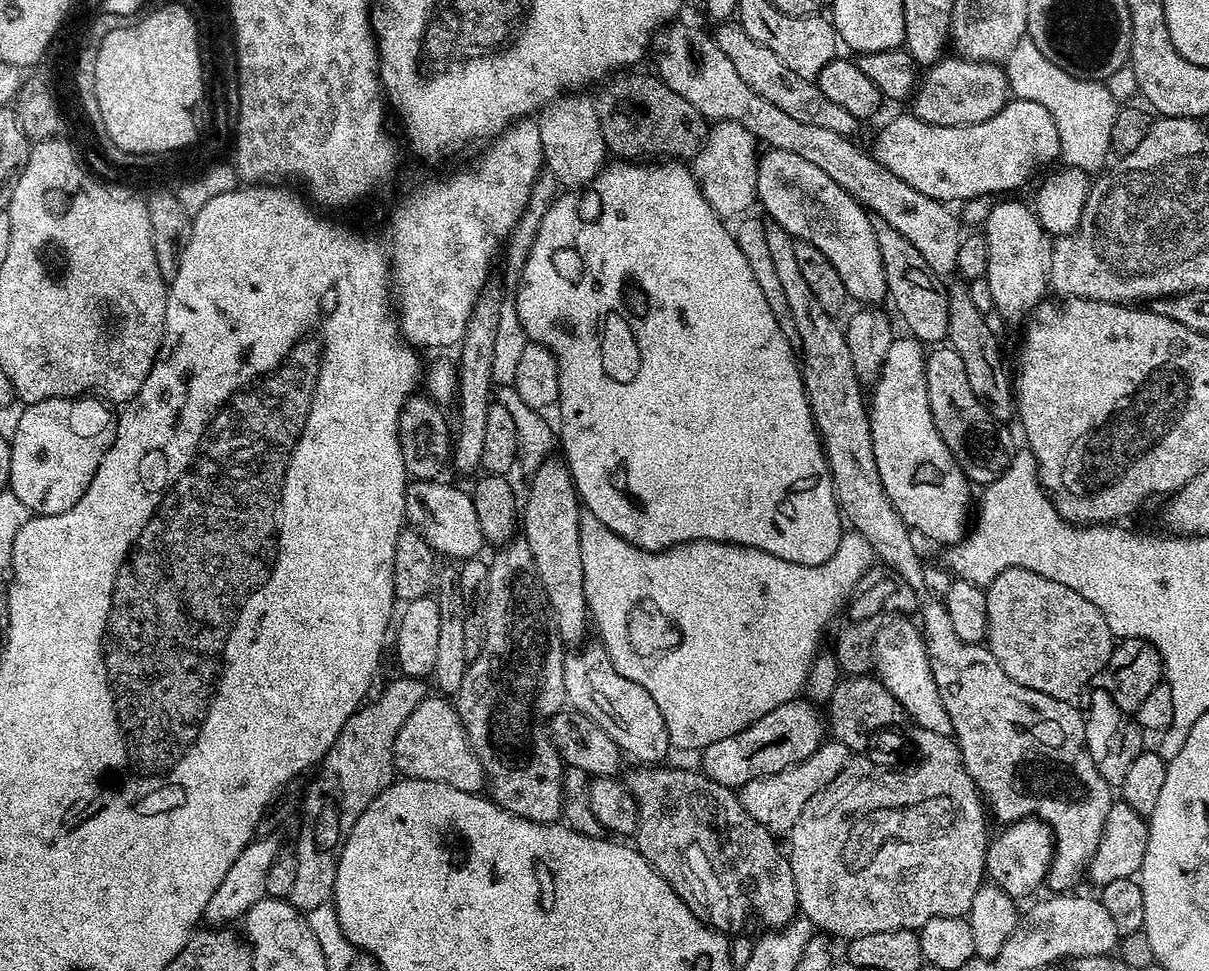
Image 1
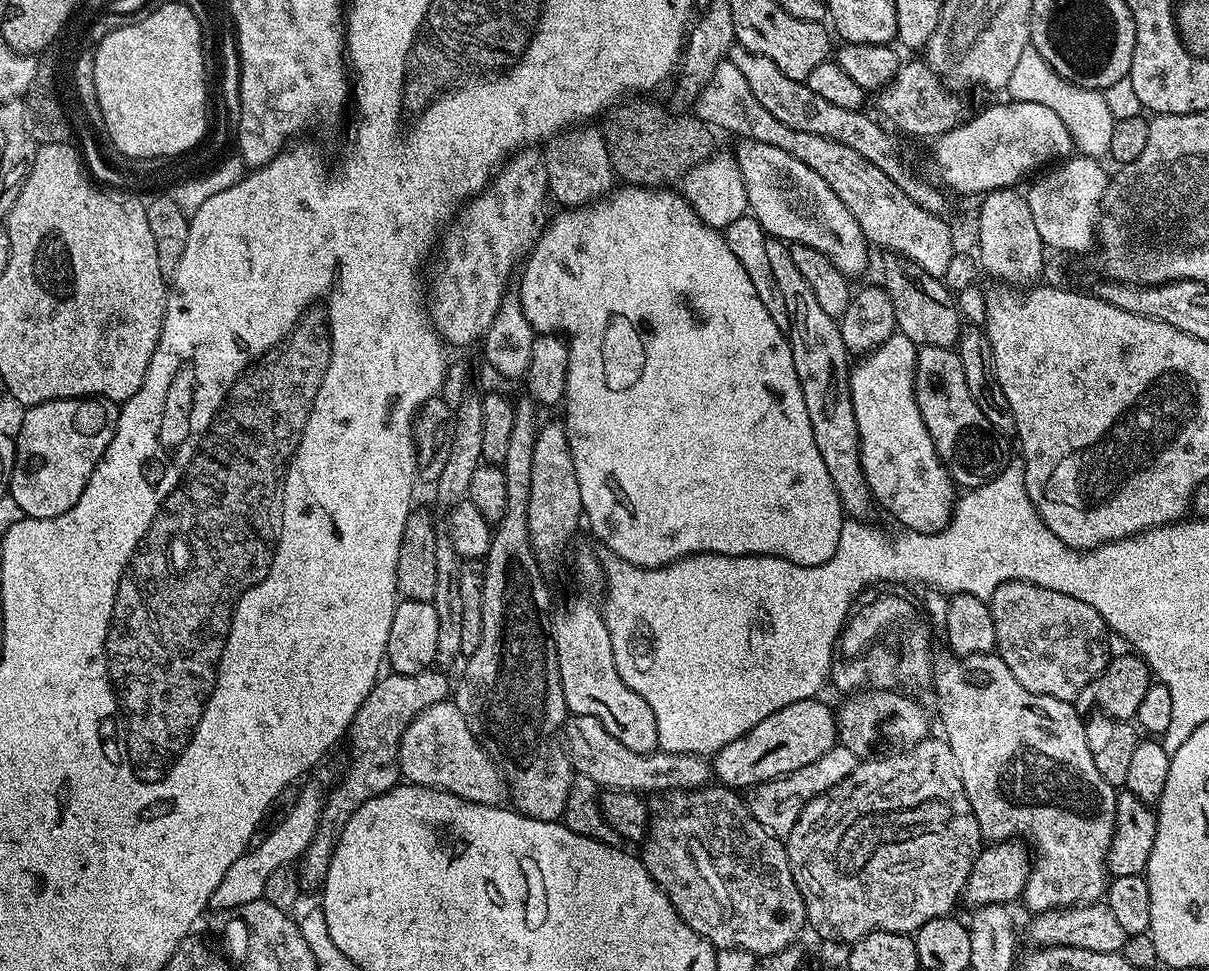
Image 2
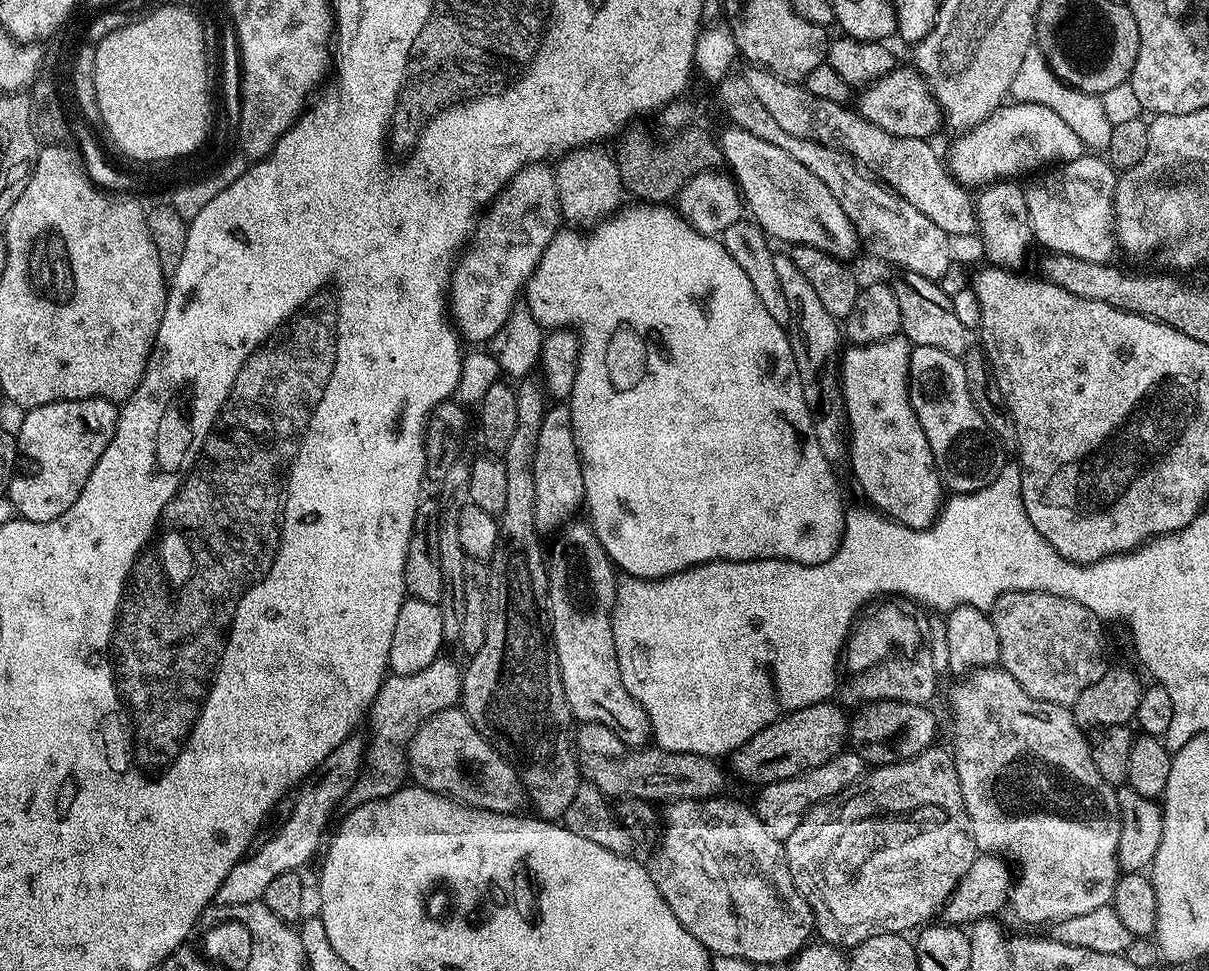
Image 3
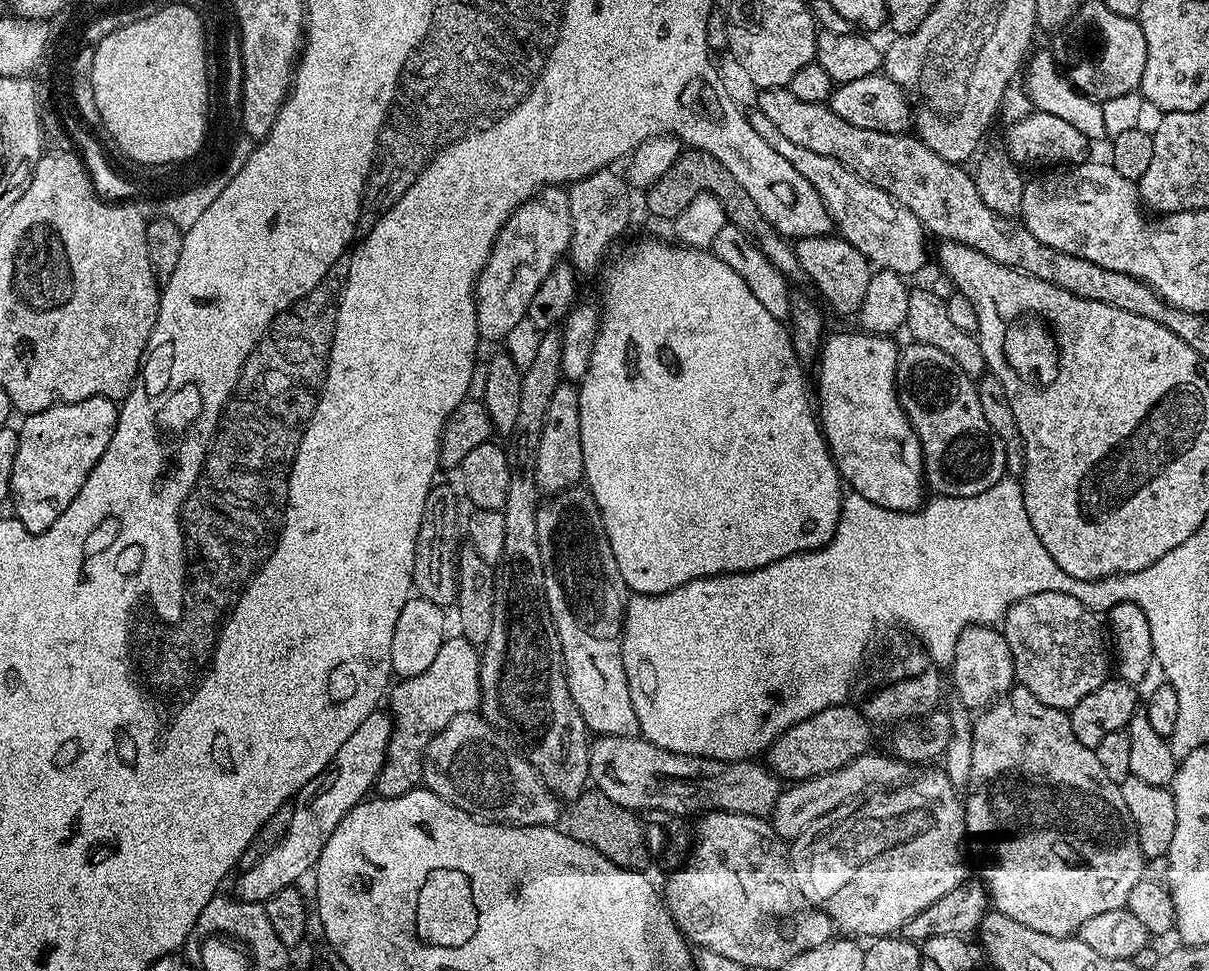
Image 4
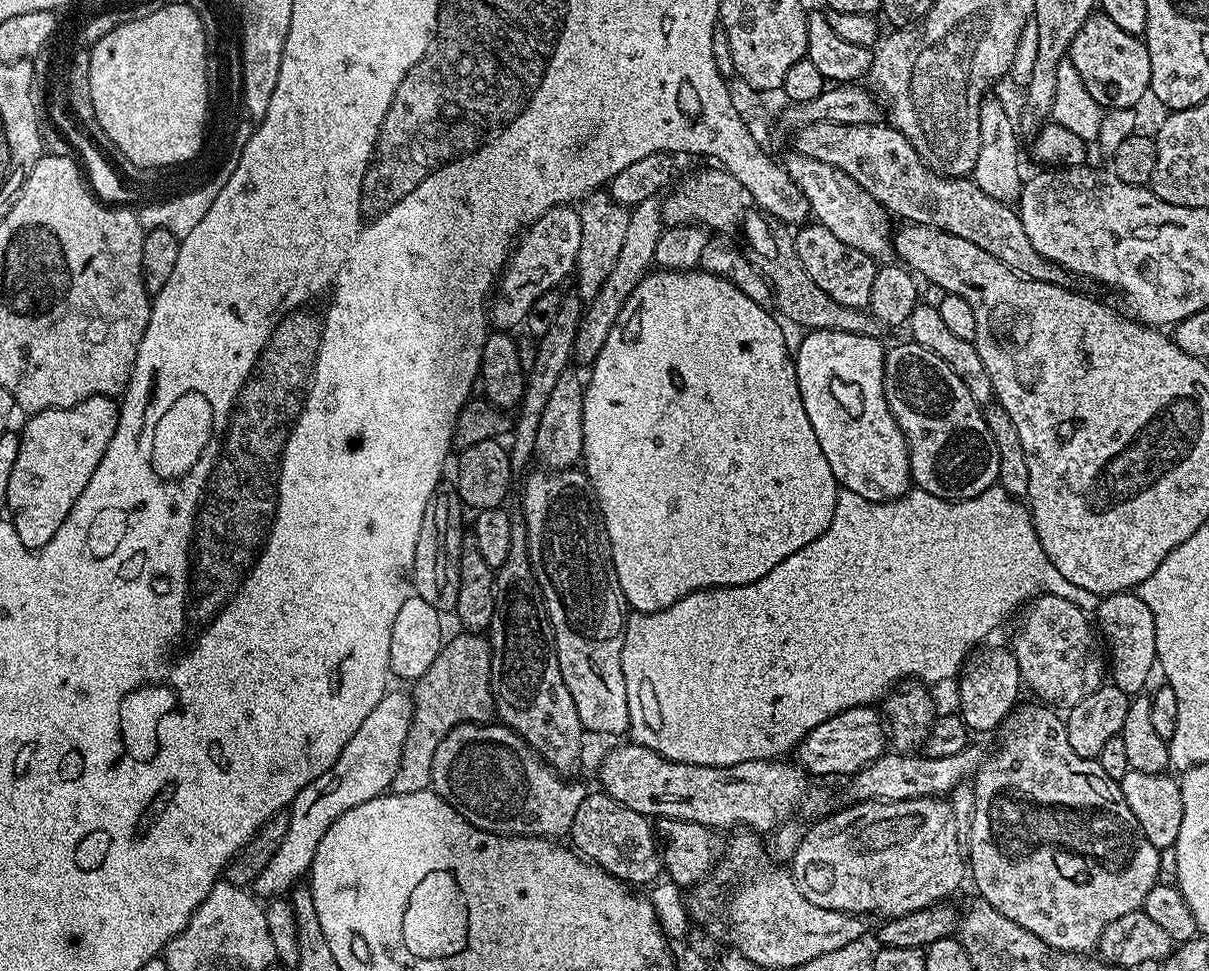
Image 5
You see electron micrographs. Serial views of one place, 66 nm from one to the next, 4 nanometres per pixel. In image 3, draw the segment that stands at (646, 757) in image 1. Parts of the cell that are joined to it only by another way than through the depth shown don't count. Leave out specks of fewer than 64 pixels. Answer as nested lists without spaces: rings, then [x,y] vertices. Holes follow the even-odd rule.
[[[584,518],[575,519],[569,519],[555,533],[557,536],[552,540],[552,549],[549,547],[546,552],[548,615],[552,618],[552,641],[556,647],[564,693],[577,721],[606,726],[606,730],[614,730],[614,734],[618,734],[618,738],[622,738],[622,742],[626,742],[631,748],[643,748],[653,739],[650,718],[630,694],[630,690],[626,690],[614,646],[612,610],[616,606],[618,572],[591,523]]]

